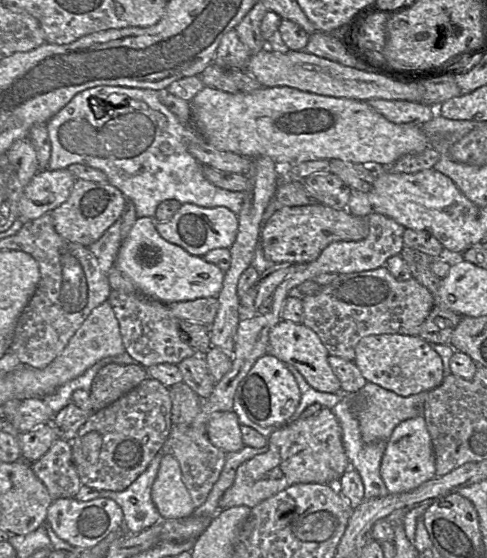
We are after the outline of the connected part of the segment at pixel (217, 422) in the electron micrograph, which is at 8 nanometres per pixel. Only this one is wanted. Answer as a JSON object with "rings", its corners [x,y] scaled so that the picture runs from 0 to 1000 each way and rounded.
{"rings":[[[476,737],[433,744],[425,758],[423,780],[437,799],[464,814],[489,810],[503,799],[497,790],[493,758]]]}

